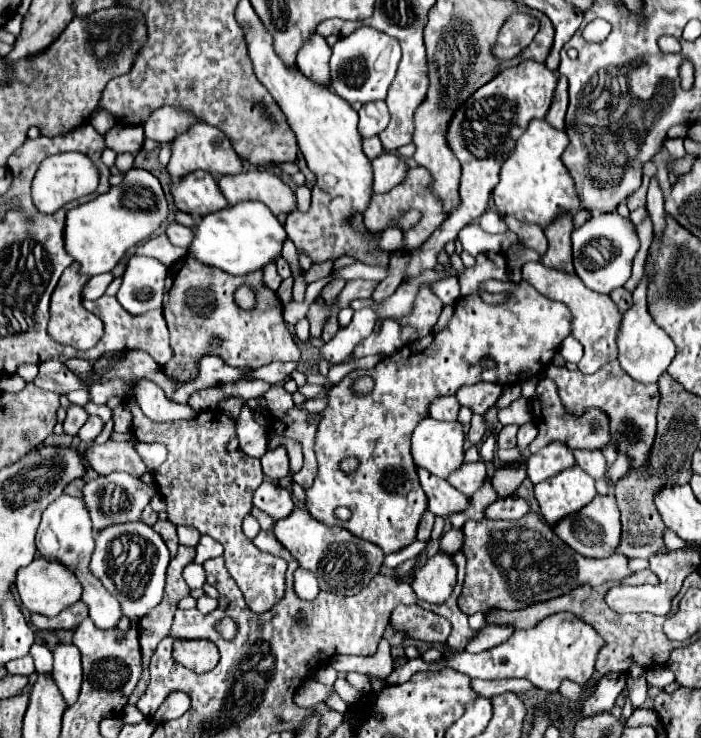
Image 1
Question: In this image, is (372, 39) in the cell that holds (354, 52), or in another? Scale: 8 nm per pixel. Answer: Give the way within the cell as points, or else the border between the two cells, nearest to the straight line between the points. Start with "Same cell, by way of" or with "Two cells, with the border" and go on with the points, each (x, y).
Same cell, by way of (360, 42)

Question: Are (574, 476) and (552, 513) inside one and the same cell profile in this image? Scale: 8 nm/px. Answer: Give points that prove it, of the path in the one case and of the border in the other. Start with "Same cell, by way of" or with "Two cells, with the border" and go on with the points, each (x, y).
Same cell, by way of (556, 482)

